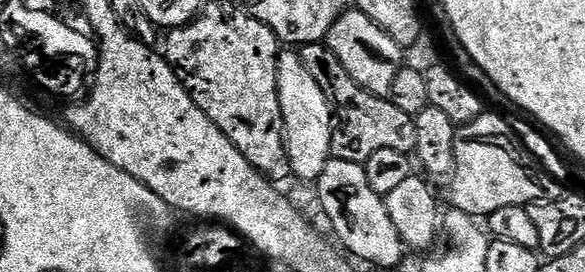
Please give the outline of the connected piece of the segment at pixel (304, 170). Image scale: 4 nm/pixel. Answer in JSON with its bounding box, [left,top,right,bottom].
[276,48,334,183]

